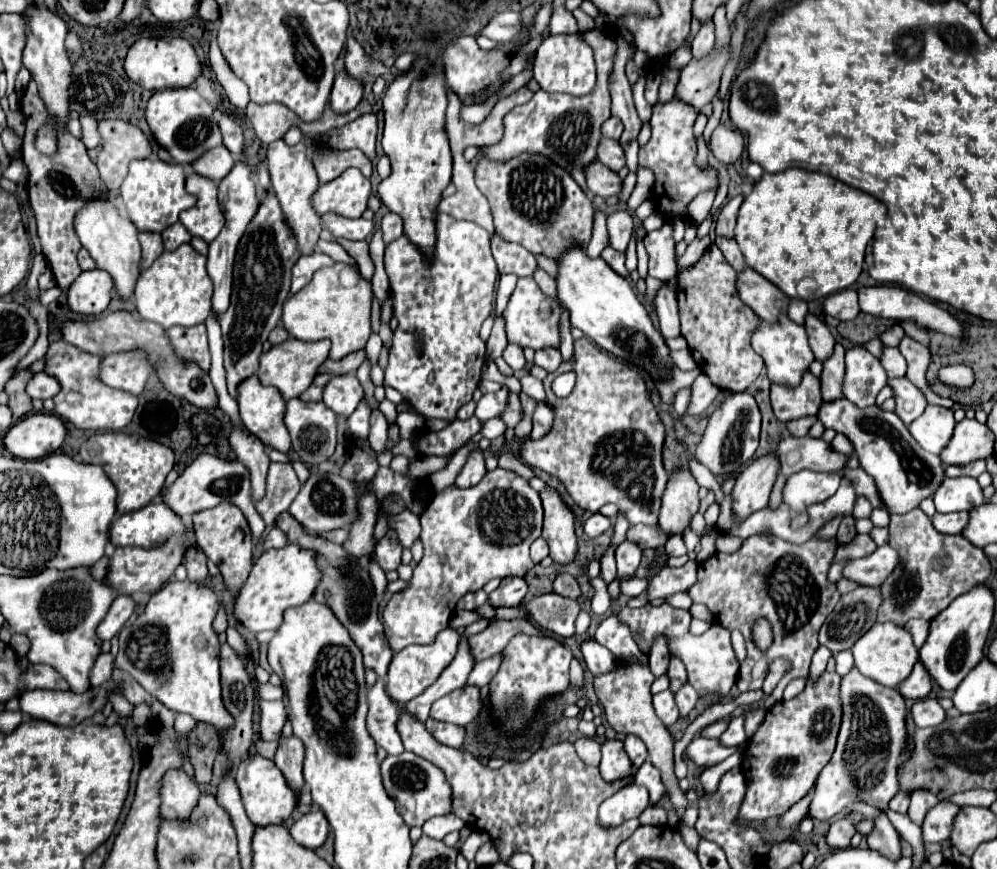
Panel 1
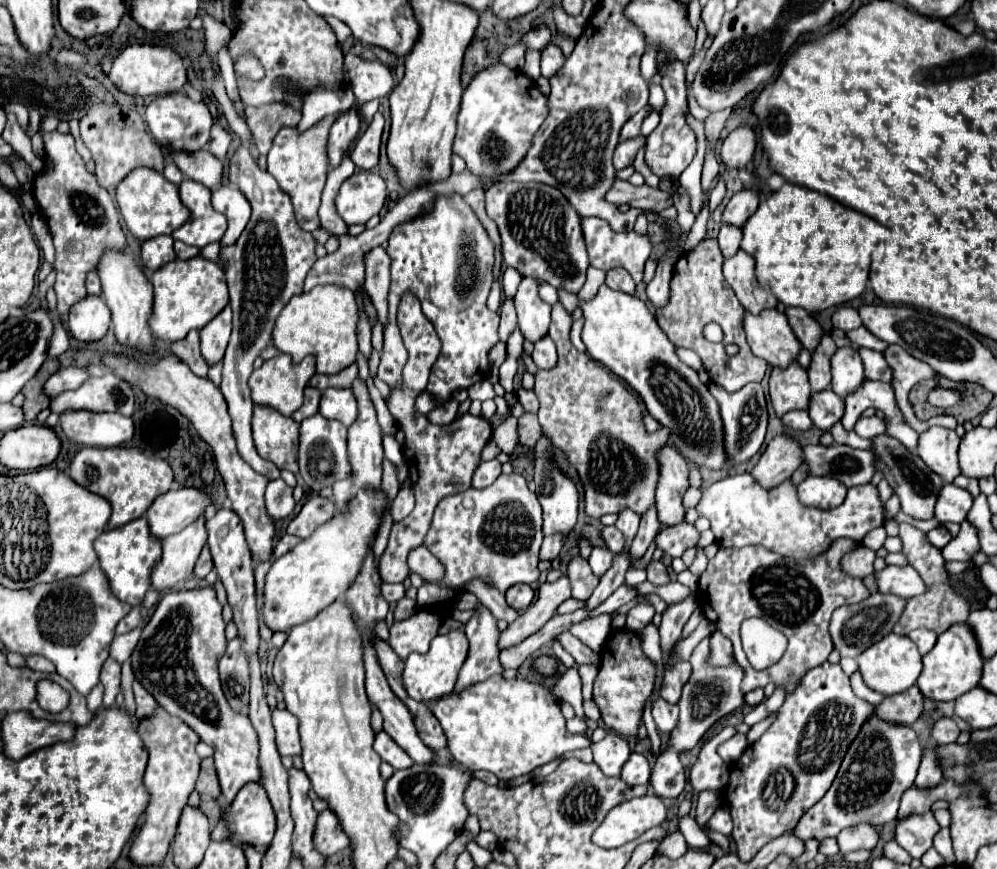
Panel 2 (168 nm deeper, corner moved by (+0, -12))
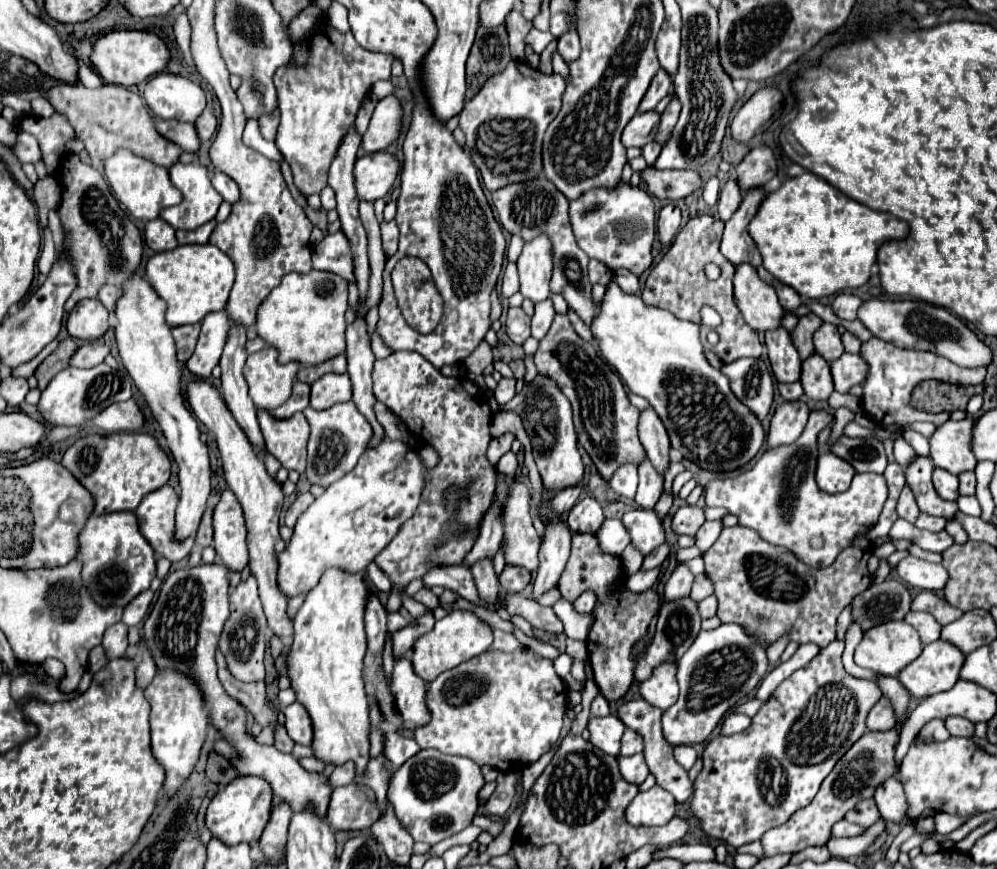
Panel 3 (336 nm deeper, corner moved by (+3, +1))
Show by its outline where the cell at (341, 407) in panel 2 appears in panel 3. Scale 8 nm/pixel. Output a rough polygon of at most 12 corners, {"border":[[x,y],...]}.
{"border":[[326,374],[312,384],[310,406],[326,410],[352,398],[348,374]]}

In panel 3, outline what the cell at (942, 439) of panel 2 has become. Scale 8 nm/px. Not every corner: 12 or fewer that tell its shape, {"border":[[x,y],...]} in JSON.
{"border":[[974,418],[948,420],[930,438],[938,468],[976,468]]}

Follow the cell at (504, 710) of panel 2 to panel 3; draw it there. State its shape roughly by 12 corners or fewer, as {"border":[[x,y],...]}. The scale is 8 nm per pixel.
{"border":[[532,648],[426,686],[420,748],[520,772],[560,738],[566,682]]}

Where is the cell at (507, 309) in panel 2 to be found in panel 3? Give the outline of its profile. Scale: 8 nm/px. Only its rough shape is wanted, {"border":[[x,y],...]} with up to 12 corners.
{"border":[[508,262],[502,278],[502,296],[520,290],[516,262]]}

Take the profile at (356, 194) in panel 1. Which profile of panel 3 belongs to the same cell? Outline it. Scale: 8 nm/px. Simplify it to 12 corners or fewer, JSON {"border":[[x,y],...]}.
{"border":[[392,152],[356,160],[360,200],[384,198],[400,172]]}

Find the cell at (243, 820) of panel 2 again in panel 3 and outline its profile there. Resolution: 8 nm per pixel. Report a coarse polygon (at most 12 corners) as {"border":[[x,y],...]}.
{"border":[[238,776],[208,804],[226,846],[258,842],[272,812],[264,778]]}

